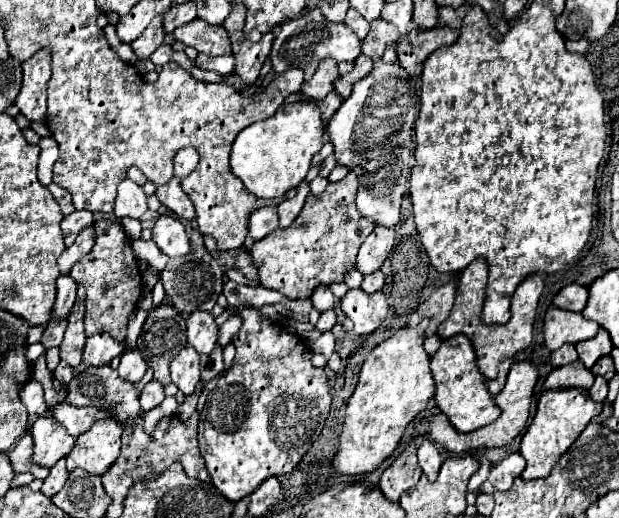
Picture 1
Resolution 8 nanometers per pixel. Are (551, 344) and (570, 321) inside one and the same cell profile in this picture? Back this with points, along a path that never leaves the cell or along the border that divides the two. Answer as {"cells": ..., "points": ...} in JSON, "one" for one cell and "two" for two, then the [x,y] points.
{"cells":"one","points":[[564,334]]}

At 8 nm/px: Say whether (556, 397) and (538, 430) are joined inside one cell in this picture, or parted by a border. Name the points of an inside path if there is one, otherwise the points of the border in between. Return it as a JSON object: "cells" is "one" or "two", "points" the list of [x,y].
{"cells":"one","points":[[552,405]]}

